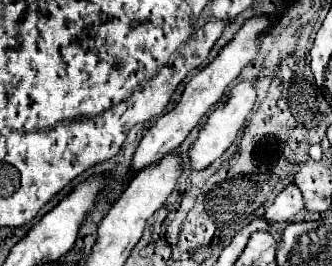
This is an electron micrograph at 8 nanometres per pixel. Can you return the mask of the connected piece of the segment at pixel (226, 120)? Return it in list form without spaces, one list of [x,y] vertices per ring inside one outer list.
[[[253,81],[237,83],[237,85],[229,91],[229,95],[209,113],[207,123],[201,127],[197,141],[195,141],[193,147],[189,149],[189,159],[191,159],[191,167],[193,167],[193,169],[205,169],[207,165],[211,165],[217,157],[221,157],[221,155],[227,151],[227,147],[237,139],[237,133],[239,133],[239,129],[243,127],[247,115],[251,113],[255,101],[257,101],[257,89],[255,89],[255,83],[253,83]]]

